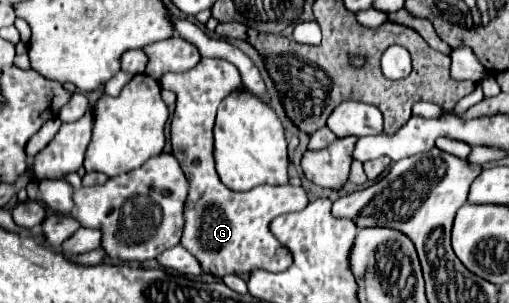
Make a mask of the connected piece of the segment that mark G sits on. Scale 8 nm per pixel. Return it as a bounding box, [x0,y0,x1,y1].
[144,35,308,277]

